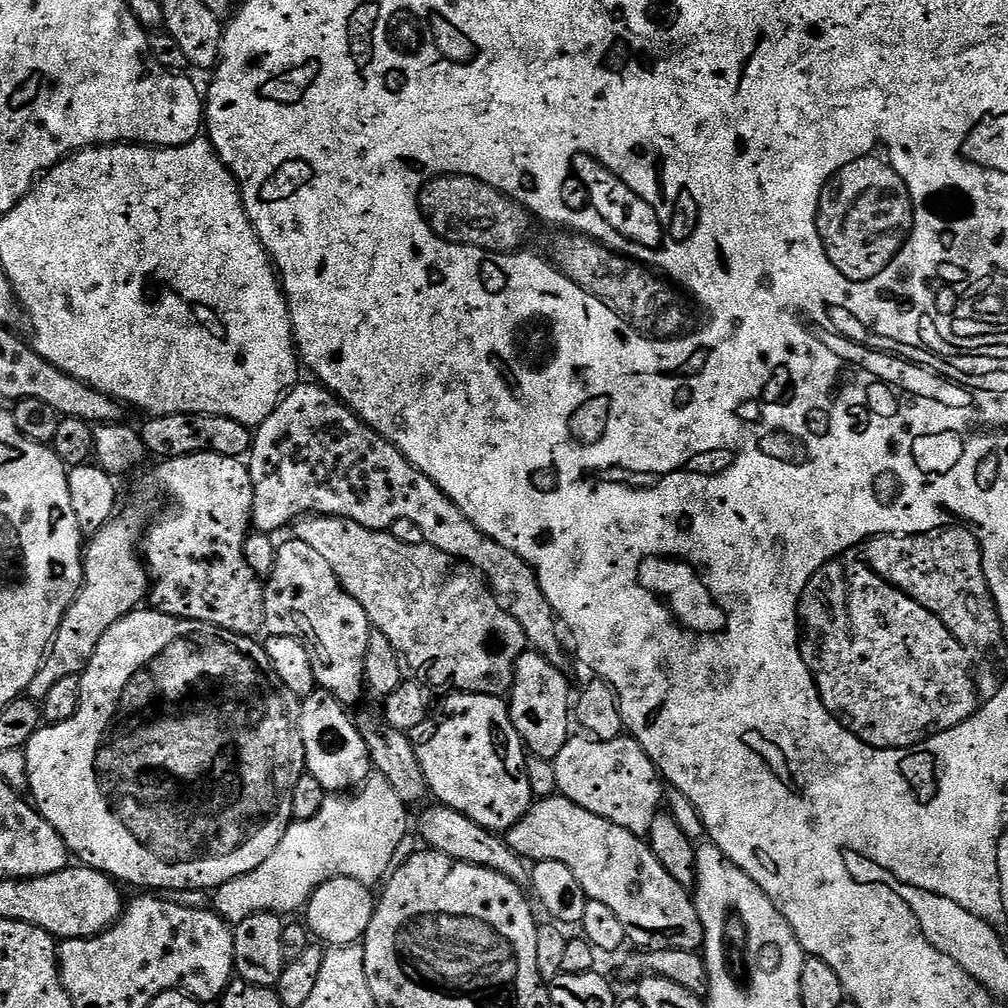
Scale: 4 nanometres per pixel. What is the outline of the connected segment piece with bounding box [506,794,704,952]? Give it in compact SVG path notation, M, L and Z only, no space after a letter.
M562 795L545 796L537 799L528 813L506 834L510 847L525 861L535 862L549 860L562 862L568 867L574 878L582 885L582 890L589 900L602 902L609 910L618 914L622 926L626 926L626 934L631 943L636 943L640 950L673 948L674 950L695 952L704 947L704 931L698 918L696 901L689 889L678 886L666 870L662 870L662 862L654 858L651 848L641 837L635 836L622 826L614 826L614 822L606 822L606 818L598 818L598 814L590 814L590 810L582 810L574 802Z

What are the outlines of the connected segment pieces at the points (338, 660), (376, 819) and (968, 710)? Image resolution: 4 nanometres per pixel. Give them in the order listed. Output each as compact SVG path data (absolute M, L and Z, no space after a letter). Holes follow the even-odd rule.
M289 538L284 545L281 543L277 547L276 561L264 584L264 628L273 636L298 638L310 654L310 666L314 666L317 685L323 691L334 694L338 702L353 706L359 702L360 695L365 695L364 663L370 631L368 615L338 582L326 558L322 558L322 554L317 554L311 546L306 546L306 542Z
M379 774L369 776L355 794L329 795L325 799L322 810L318 810L314 818L289 824L282 842L274 846L274 854L270 854L270 858L266 858L262 866L238 878L230 878L230 882L215 888L211 893L213 904L211 907L228 925L235 926L250 918L250 914L255 912L285 914L284 912L292 912L295 908L303 909L314 894L314 890L318 890L318 886L339 876L354 878L369 886L376 886L376 883L379 885L389 875L396 860L396 852L405 843L404 835L408 832L408 812L409 809L402 798L398 798L398 794L394 792L394 787Z
M847 558L832 560L809 577L806 590L800 595L800 653L804 664L816 679L816 689L820 691L826 710L830 710L830 714L842 727L875 748L915 748L931 736L966 722L980 709L972 692L976 692L976 683L982 676L980 672L976 672L977 653L964 651L960 642L953 643L931 616L924 616L924 622L928 622L924 630L928 630L928 634L902 634L904 628L908 628L910 632L910 628L914 626L902 622L894 624L894 608L900 608L900 616L914 616L920 610L913 604L912 598L900 589L892 591L890 582L881 582L873 572L866 570L866 566L861 566L860 563L852 564ZM926 638L936 638L936 644L930 646ZM906 644L910 648L922 646L924 650L938 650L944 656L936 656L932 658L932 662L924 660L920 664L896 664L894 658L902 658L910 652L906 650Z

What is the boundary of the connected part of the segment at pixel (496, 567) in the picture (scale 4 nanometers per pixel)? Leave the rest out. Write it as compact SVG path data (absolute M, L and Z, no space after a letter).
M311 382L312 384L297 383L296 387L280 401L279 406L274 410L274 414L270 414L270 418L266 418L266 422L262 422L260 427L255 429L252 437L252 451L246 457L248 473L252 479L254 486L254 502L252 503L252 524L255 531L260 534L276 534L279 528L291 525L305 514L315 514L318 516L341 516L347 520L358 522L367 528L379 528L388 530L394 522L399 519L406 519L414 522L415 525L422 530L424 535L424 543L434 546L438 550L442 550L446 554L450 554L454 558L461 560L463 564L469 564L471 568L475 568L481 576L484 577L489 588L496 593L497 597L502 601L509 614L514 618L514 622L518 622L518 626L522 626L522 630L526 634L529 645L535 651L542 653L552 664L563 665L564 648L560 645L560 636L556 633L558 629L558 617L552 611L550 602L542 594L542 590L538 586L538 578L534 574L534 570L526 562L522 562L522 558L518 558L518 554L514 554L514 550L506 550L506 546L502 546L498 542L494 542L494 538L490 538L486 534L482 534L478 530L478 526L474 526L474 522L470 522L470 518L466 518L466 514L462 514L462 510L458 510L458 506L454 506L454 502L450 502L450 498L446 498L446 494L442 494L442 490L434 483L430 482L430 478L426 478L426 474L422 474L412 465L400 451L396 449L386 438L382 438L382 434L375 432L367 422L361 420L348 405L341 402L339 396L329 392L323 384L319 382Z

